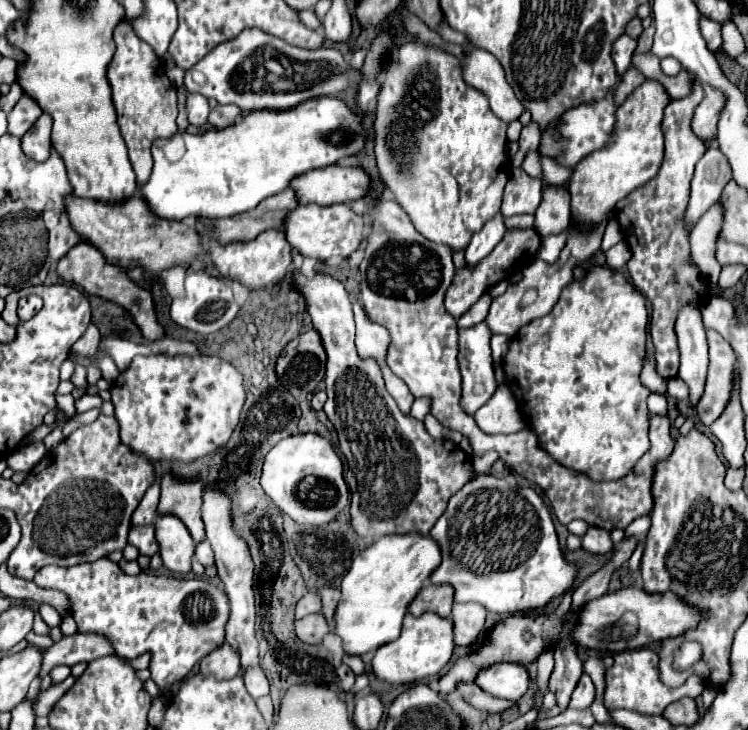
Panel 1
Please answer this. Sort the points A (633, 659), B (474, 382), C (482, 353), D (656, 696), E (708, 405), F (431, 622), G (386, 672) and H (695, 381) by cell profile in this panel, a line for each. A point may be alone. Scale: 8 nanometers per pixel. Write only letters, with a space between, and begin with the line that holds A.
A D
B C
E
F G
H

